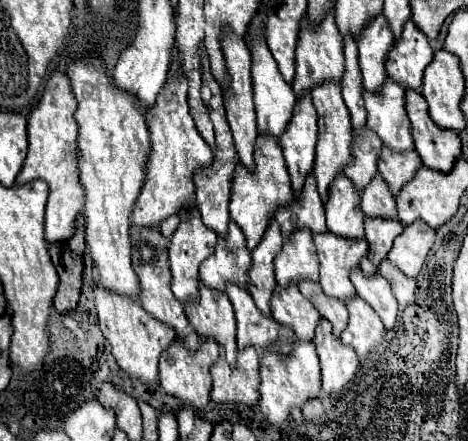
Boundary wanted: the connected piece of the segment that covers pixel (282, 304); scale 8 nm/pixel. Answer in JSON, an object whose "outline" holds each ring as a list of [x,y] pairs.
{"outline":[[[296,285],[274,289],[272,317],[280,325],[288,325],[300,341],[312,341],[320,323],[320,313],[314,309],[314,305],[310,305],[310,301],[302,297]]]}

